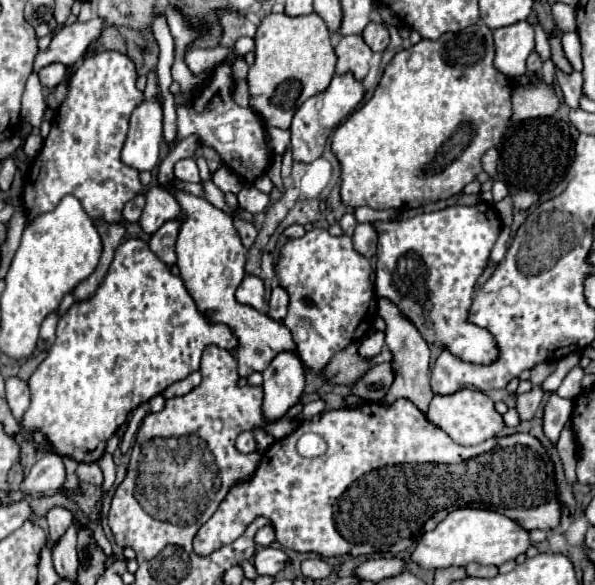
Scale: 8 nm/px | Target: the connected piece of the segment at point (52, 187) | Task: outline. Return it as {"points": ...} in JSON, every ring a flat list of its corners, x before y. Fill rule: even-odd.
{"points":[[101,51,85,57,77,65,69,79,67,95,51,123,51,133,33,163,33,179,23,187,27,219,51,211,59,199,73,195,93,221,121,221,123,205,141,191,139,171,119,159,129,129,129,117,143,101,143,93,135,87,135,81,135,63,119,51]]}

